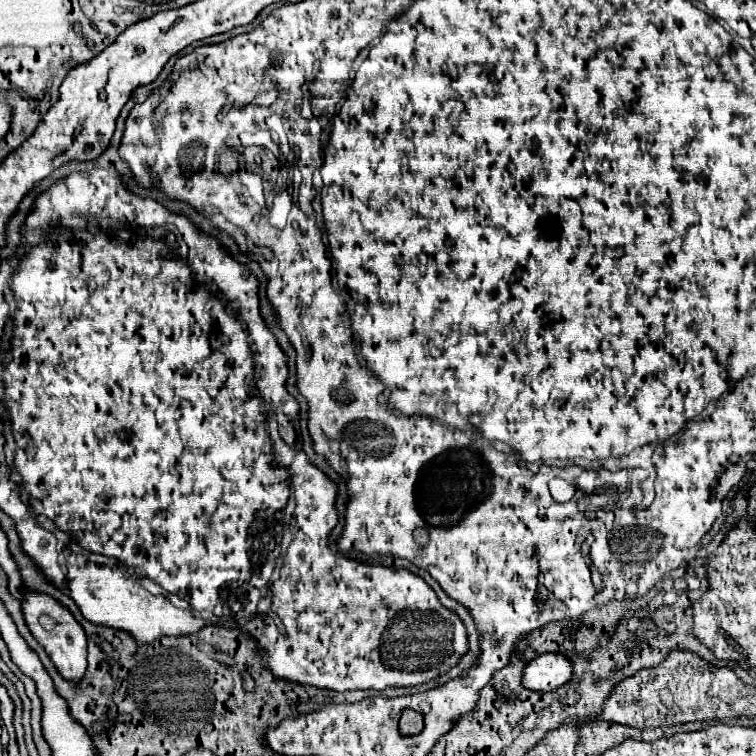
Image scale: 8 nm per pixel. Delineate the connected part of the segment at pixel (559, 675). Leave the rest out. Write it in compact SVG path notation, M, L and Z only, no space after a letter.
M543 654L531 660L523 672L523 686L529 690L555 690L565 686L573 676L571 660L565 654Z

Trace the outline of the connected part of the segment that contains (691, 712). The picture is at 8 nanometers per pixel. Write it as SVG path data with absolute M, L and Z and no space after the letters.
M671 652L659 666L643 668L633 680L617 684L615 692L603 706L601 718L635 728L723 720L723 714L727 714L727 702L731 702L731 694L735 694L735 686L747 684L743 684L731 668L709 664L693 652Z

